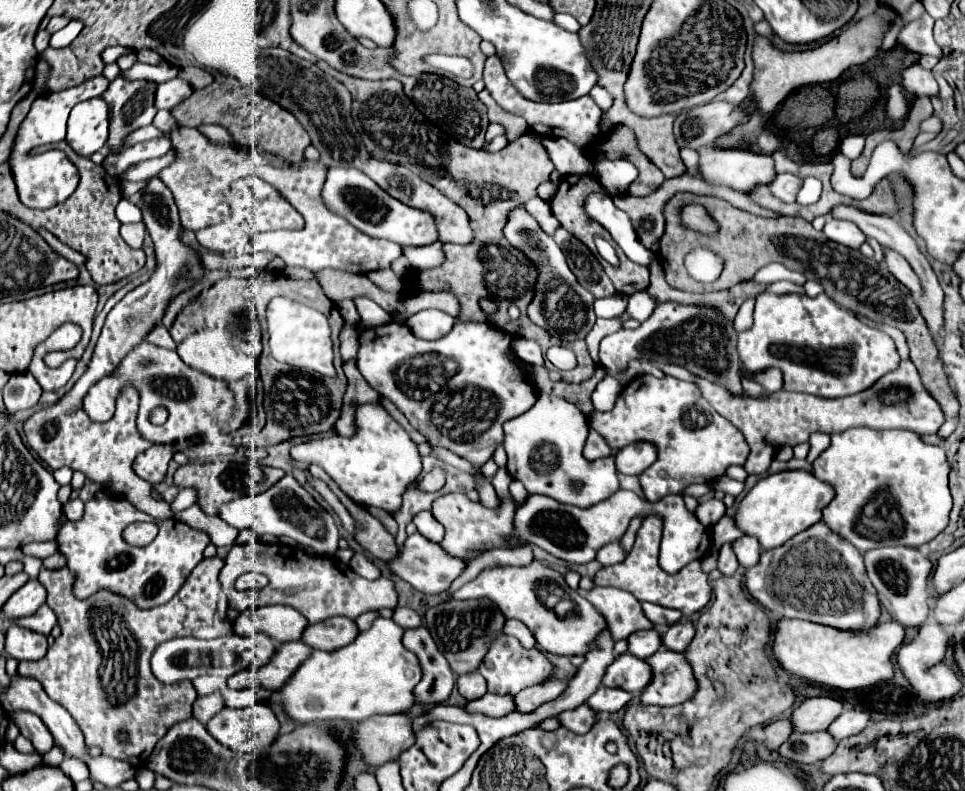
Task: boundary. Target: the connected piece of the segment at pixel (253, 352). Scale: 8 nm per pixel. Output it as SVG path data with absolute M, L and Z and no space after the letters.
M200 330L200 332L194 332L190 334L182 344L178 344L176 352L178 356L190 366L190 368L196 368L204 374L210 374L214 378L220 378L220 380L228 380L228 382L236 382L244 376L248 376L254 368L254 360L256 356L260 354L260 346L242 338L242 336L236 336L228 330Z

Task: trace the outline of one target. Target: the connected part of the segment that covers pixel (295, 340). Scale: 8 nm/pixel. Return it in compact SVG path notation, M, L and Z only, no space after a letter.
M272 298L268 304L268 332L270 332L270 348L272 356L278 362L286 362L298 368L310 368L320 374L336 374L332 366L332 340L330 326L324 314L318 310L294 302L290 298Z

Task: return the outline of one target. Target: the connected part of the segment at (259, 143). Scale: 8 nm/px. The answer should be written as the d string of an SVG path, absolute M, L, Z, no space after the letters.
M216 76L216 80L202 88L194 90L190 98L180 102L172 108L172 116L178 120L180 126L198 128L200 124L220 124L224 126L234 144L242 148L258 148L264 152L274 152L276 156L288 160L288 162L300 162L304 158L304 150L311 144L308 132L302 128L302 124L292 116L290 112L282 110L278 104L264 96L244 96L240 100L238 82L234 82L228 76Z

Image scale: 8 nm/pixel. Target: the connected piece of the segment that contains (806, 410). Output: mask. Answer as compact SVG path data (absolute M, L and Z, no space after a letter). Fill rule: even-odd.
M902 360L894 372L882 376L882 380L866 388L866 392L858 392L854 396L838 400L826 400L798 392L794 394L786 390L768 394L766 398L760 400L754 400L746 394L738 398L704 378L698 378L698 388L702 396L714 406L714 410L720 412L724 418L728 418L744 434L750 446L750 456L744 464L744 470L748 474L764 474L780 446L784 444L796 446L808 442L812 432L836 434L854 426L868 426L876 430L904 428L918 434L936 434L944 424L944 412L940 404L930 396L930 392L926 392L920 374L910 360ZM896 398L906 398L906 402L896 402Z

